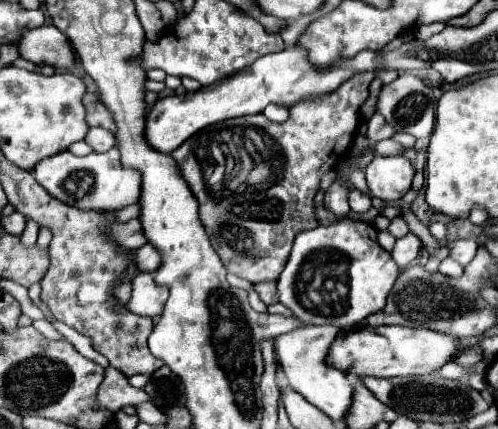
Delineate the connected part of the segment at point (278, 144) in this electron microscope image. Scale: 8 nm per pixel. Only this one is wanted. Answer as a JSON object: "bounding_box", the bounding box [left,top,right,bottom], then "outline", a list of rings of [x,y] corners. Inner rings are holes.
{"bounding_box":[171,72,375,284],"outline":[[[371,72],[355,74],[353,78],[343,82],[335,92],[315,98],[315,102],[303,100],[295,104],[291,108],[289,120],[285,120],[283,124],[275,124],[267,120],[263,114],[231,118],[199,130],[199,134],[193,134],[175,152],[171,152],[171,156],[179,162],[179,168],[189,188],[199,200],[199,216],[205,230],[211,236],[211,244],[231,274],[245,278],[251,284],[277,280],[287,262],[287,254],[291,252],[295,234],[319,226],[313,206],[313,198],[319,190],[319,180],[325,172],[340,164],[348,154],[353,134],[357,132],[359,126],[359,108],[369,94],[367,88],[373,76],[375,74]],[[253,168],[265,170],[269,176],[249,178]]]}

